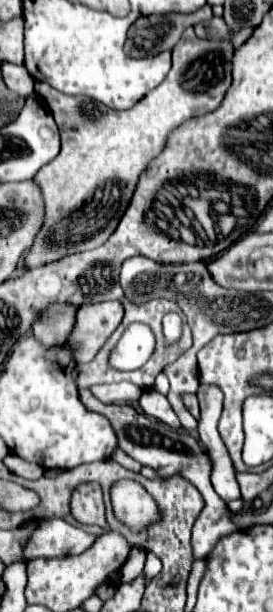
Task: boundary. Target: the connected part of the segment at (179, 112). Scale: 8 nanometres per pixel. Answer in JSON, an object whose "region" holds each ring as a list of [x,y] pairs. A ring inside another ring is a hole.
{"region":[[[221,17],[197,23],[195,31],[189,27],[173,47],[173,67],[165,81],[127,111],[113,111],[81,95],[63,95],[47,83],[37,85],[37,93],[47,103],[59,127],[61,151],[33,177],[45,201],[45,221],[25,255],[25,269],[63,259],[69,253],[97,249],[97,245],[109,239],[133,197],[139,175],[151,157],[163,149],[169,131],[191,117],[213,111],[221,103],[231,85],[233,49],[239,49],[251,33],[253,27],[229,31]]]}

